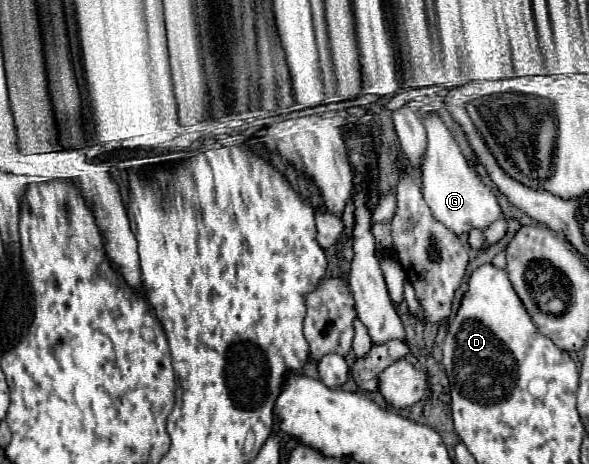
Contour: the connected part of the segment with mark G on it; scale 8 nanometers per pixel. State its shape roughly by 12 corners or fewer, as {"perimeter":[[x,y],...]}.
{"perimeter":[[436,112],[422,196],[458,236],[502,216]]}

